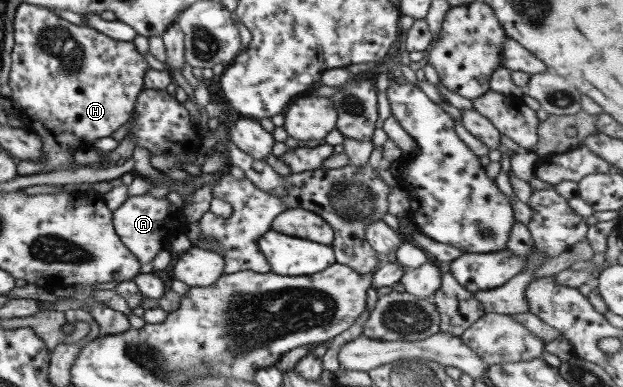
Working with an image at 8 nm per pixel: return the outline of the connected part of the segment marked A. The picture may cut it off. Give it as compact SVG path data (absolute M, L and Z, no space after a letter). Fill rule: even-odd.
M138 195L127 198L112 214L112 225L120 236L122 243L140 260L140 263L152 263L154 257L167 247L166 242L174 238L182 230L172 229L173 219L178 212L169 209L168 195L156 199L152 195Z

